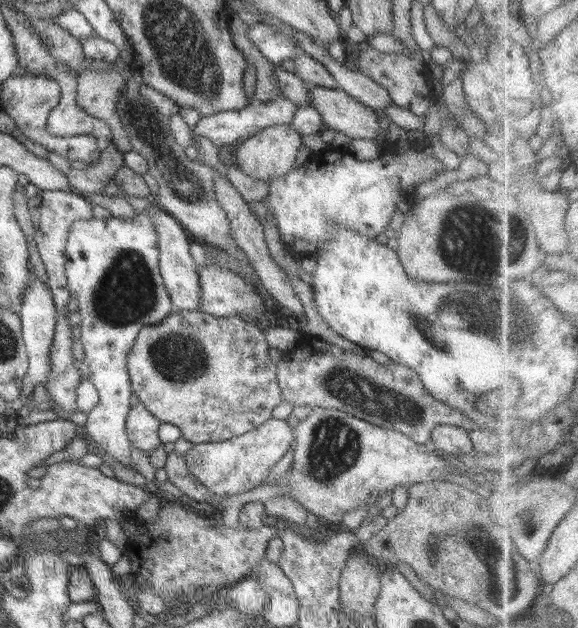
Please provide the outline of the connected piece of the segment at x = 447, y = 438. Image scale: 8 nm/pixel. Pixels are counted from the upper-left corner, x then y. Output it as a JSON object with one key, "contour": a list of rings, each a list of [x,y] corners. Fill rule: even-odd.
{"contour":[[[437,425],[432,430],[430,445],[450,458],[459,454],[472,454],[475,449],[468,433],[469,431],[455,425]]]}

